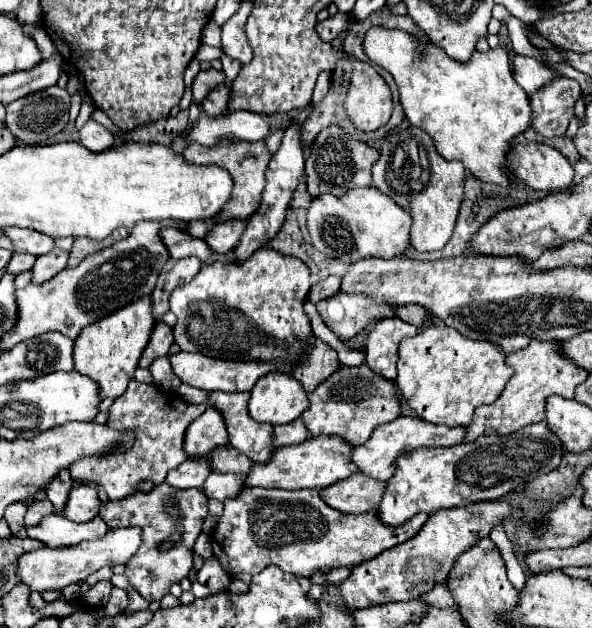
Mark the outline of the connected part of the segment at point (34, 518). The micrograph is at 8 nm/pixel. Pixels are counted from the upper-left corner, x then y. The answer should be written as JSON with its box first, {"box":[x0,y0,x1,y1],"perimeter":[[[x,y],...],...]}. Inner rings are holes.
{"box":[25,500,55,528],"perimeter":[[[49,500],[29,504],[27,514],[25,514],[25,528],[31,528],[31,526],[39,524],[39,520],[41,520],[43,516],[49,516],[51,512],[55,512],[55,508],[53,508],[53,504],[51,504]]]}

